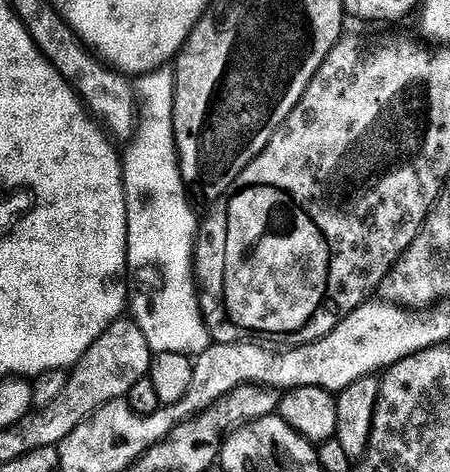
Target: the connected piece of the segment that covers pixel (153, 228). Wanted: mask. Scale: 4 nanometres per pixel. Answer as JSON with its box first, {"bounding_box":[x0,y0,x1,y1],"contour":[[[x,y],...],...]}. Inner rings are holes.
{"bounding_box":[123,67,213,357],"contour":[[[160,67],[144,74],[138,80],[137,93],[140,102],[145,103],[144,111],[129,155],[123,159],[129,311],[144,333],[152,354],[181,353],[197,357],[209,348],[213,336],[201,313],[199,291],[193,276],[194,240],[199,219],[187,199],[187,184],[179,169],[174,70]]]}

